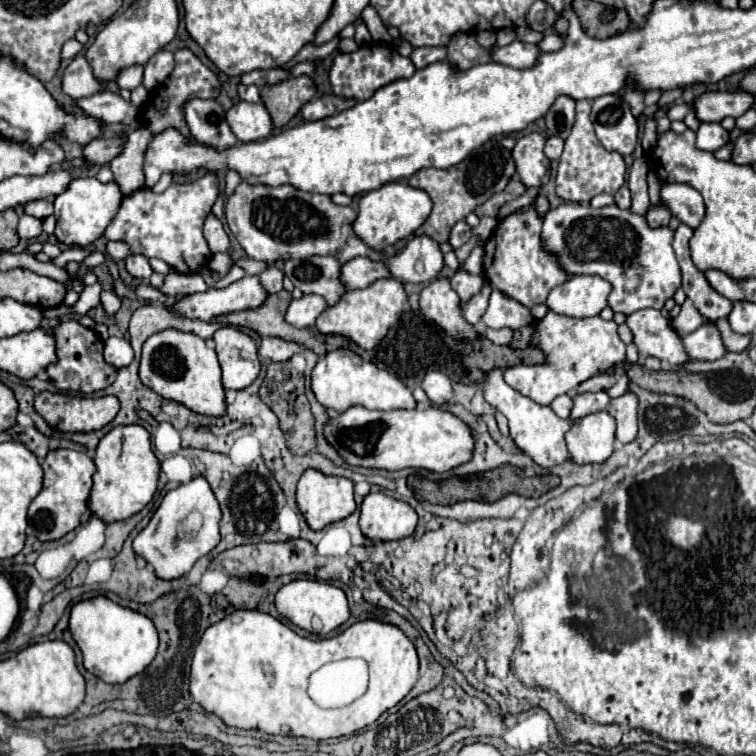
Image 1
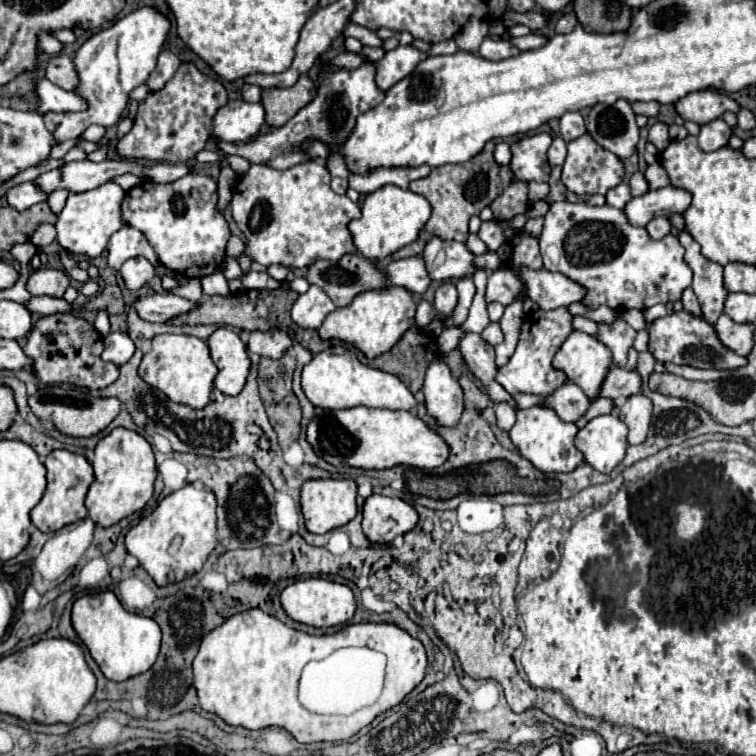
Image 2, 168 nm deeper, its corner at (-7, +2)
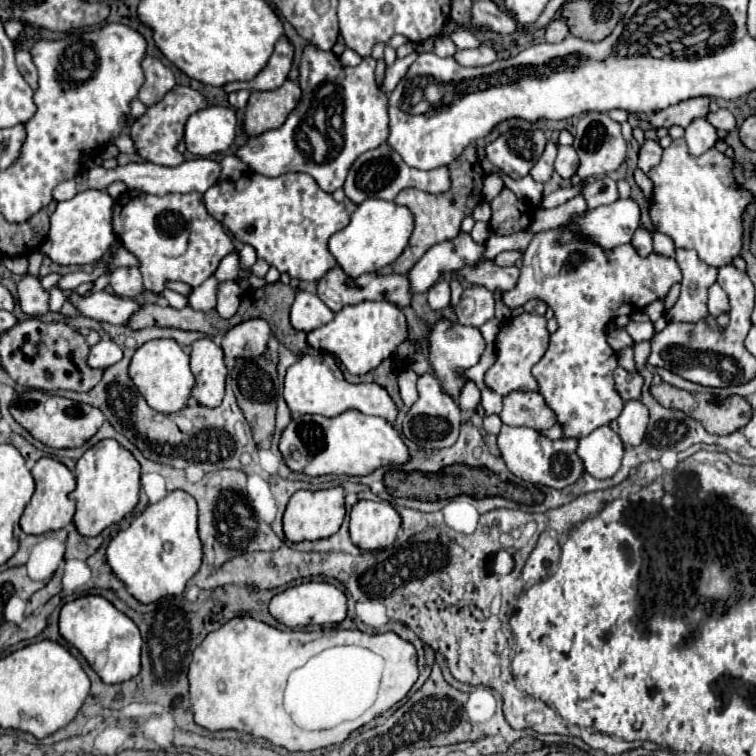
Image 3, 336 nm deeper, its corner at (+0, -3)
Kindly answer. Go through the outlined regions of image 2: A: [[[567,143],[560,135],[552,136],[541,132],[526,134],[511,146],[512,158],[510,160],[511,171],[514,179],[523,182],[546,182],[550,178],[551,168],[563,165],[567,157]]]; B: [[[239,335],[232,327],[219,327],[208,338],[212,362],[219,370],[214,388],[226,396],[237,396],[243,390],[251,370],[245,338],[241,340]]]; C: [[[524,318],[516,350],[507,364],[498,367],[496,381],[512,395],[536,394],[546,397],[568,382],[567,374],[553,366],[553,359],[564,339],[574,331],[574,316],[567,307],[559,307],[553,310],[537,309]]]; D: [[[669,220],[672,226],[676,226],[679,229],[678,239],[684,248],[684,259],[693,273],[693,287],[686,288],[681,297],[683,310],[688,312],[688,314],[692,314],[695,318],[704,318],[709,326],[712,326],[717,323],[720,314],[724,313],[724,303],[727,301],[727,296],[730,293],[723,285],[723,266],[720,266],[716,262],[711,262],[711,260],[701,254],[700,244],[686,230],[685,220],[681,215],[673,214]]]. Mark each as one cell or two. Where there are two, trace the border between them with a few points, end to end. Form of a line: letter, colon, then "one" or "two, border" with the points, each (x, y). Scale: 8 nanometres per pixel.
A: two, border (554, 136), (546, 152), (546, 160), (552, 166)
B: one
C: one
D: two, border (693, 287), (694, 296), (698, 301), (703, 317)

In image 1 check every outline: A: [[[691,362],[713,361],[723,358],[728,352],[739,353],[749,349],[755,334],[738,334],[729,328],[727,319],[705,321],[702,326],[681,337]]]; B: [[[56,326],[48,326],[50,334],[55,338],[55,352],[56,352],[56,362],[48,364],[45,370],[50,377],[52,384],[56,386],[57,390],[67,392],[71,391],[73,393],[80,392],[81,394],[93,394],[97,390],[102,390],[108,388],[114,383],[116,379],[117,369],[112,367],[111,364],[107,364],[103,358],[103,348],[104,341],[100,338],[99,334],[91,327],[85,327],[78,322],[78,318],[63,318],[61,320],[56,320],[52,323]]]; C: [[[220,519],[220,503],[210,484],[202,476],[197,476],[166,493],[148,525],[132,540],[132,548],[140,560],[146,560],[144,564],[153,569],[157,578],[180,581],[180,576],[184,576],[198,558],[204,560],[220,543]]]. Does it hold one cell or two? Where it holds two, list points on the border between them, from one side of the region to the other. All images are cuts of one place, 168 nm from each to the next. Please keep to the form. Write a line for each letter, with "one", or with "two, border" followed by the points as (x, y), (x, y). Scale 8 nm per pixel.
A: two, border (714, 321), (713, 323), (720, 332), (721, 340), (729, 351)
B: one
C: one

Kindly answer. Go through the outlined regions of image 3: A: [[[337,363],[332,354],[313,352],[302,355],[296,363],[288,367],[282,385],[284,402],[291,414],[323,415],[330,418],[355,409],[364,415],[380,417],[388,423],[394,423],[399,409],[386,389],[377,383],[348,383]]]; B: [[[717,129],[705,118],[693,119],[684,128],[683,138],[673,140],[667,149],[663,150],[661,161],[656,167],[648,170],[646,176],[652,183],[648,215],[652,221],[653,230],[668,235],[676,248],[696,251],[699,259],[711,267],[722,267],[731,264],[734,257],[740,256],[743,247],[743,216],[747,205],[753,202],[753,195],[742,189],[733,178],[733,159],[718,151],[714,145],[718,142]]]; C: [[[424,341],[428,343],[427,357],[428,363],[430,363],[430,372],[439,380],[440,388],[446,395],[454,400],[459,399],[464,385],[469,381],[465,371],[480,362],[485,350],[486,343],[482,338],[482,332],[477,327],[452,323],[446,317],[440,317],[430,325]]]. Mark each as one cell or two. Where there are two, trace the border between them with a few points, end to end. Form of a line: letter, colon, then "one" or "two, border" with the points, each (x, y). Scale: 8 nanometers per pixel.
A: one
B: two, border (683, 137), (688, 150), (694, 155), (700, 154), (711, 146), (713, 147)
C: one

